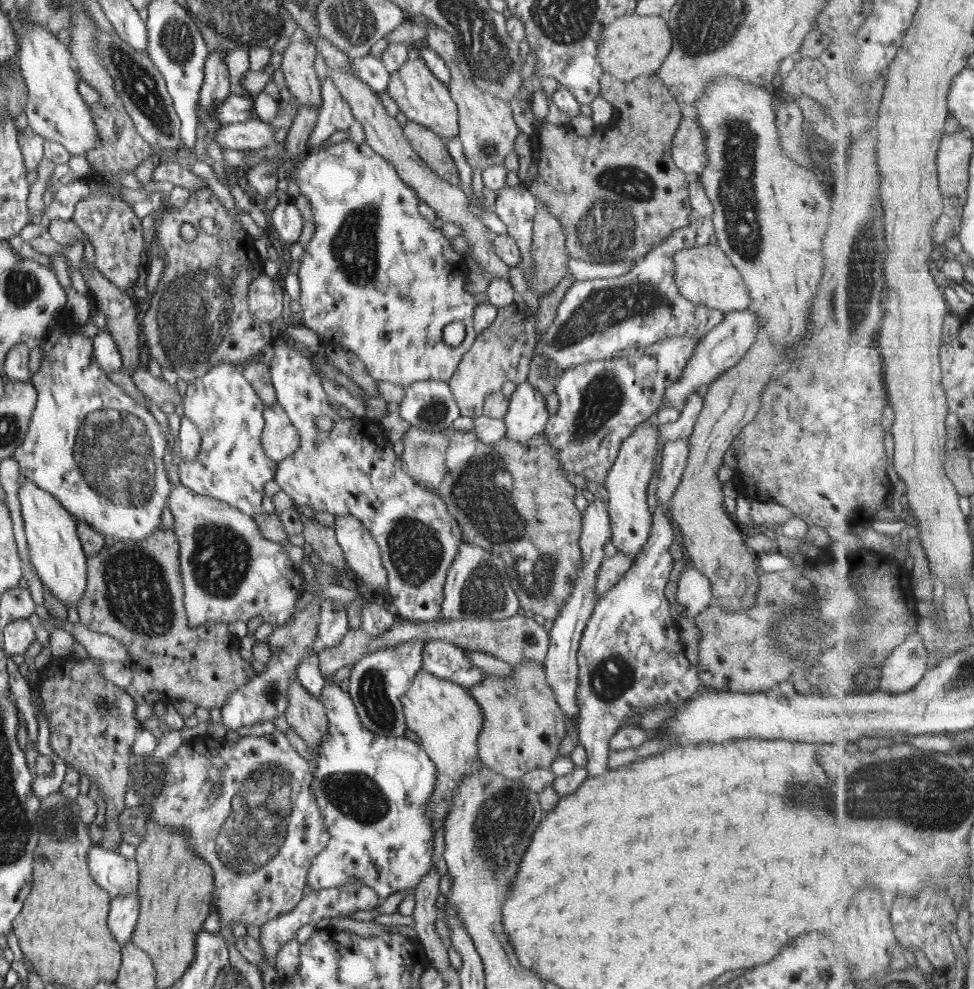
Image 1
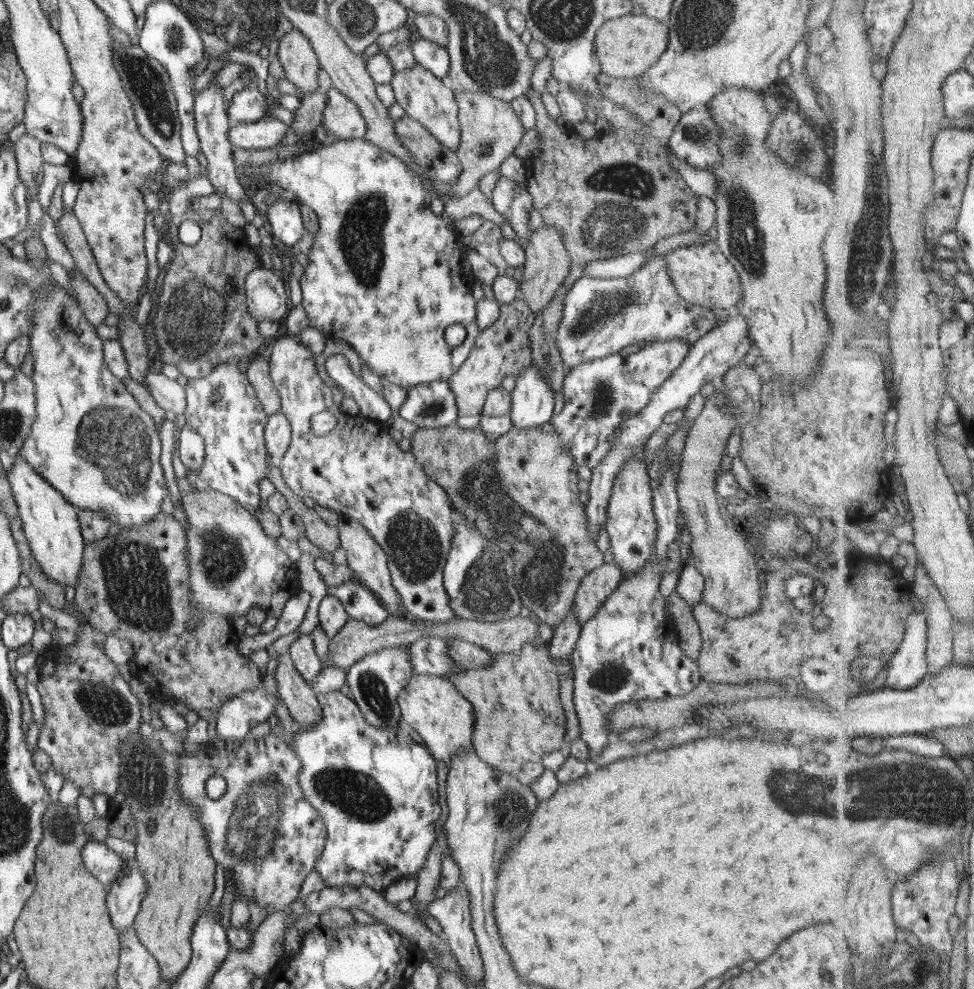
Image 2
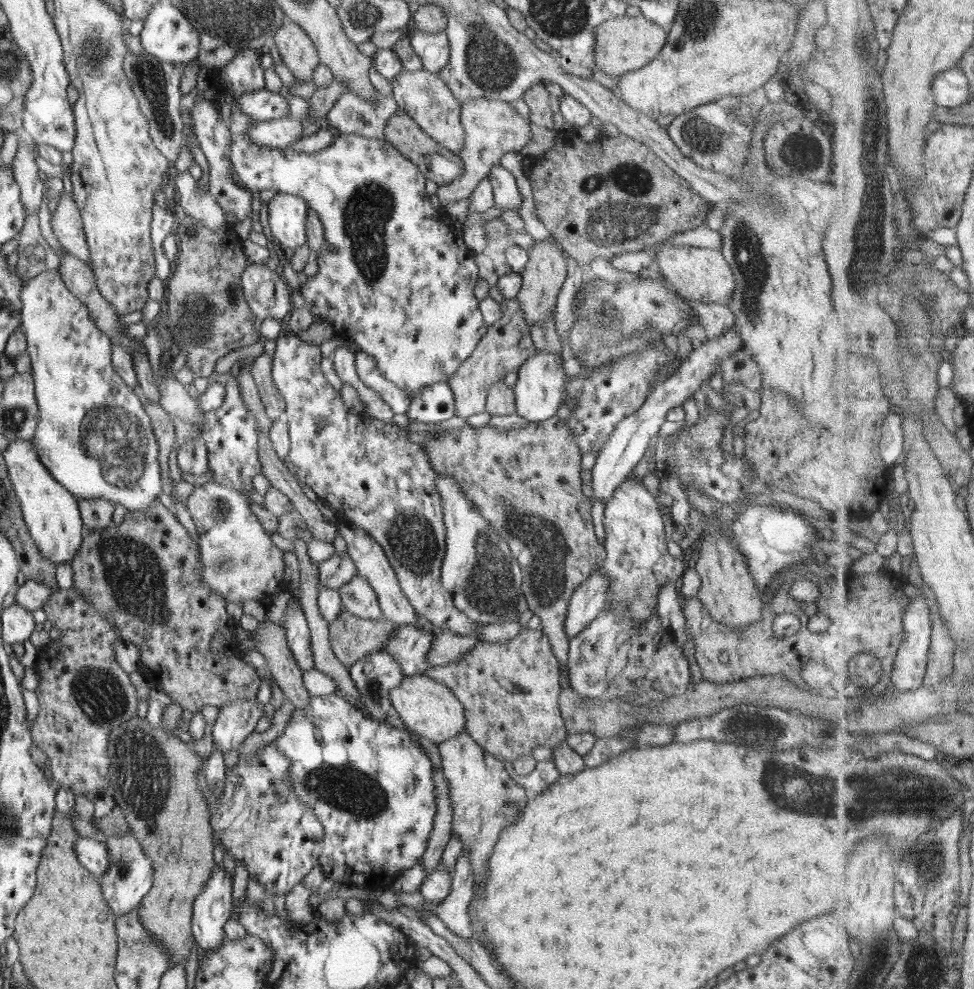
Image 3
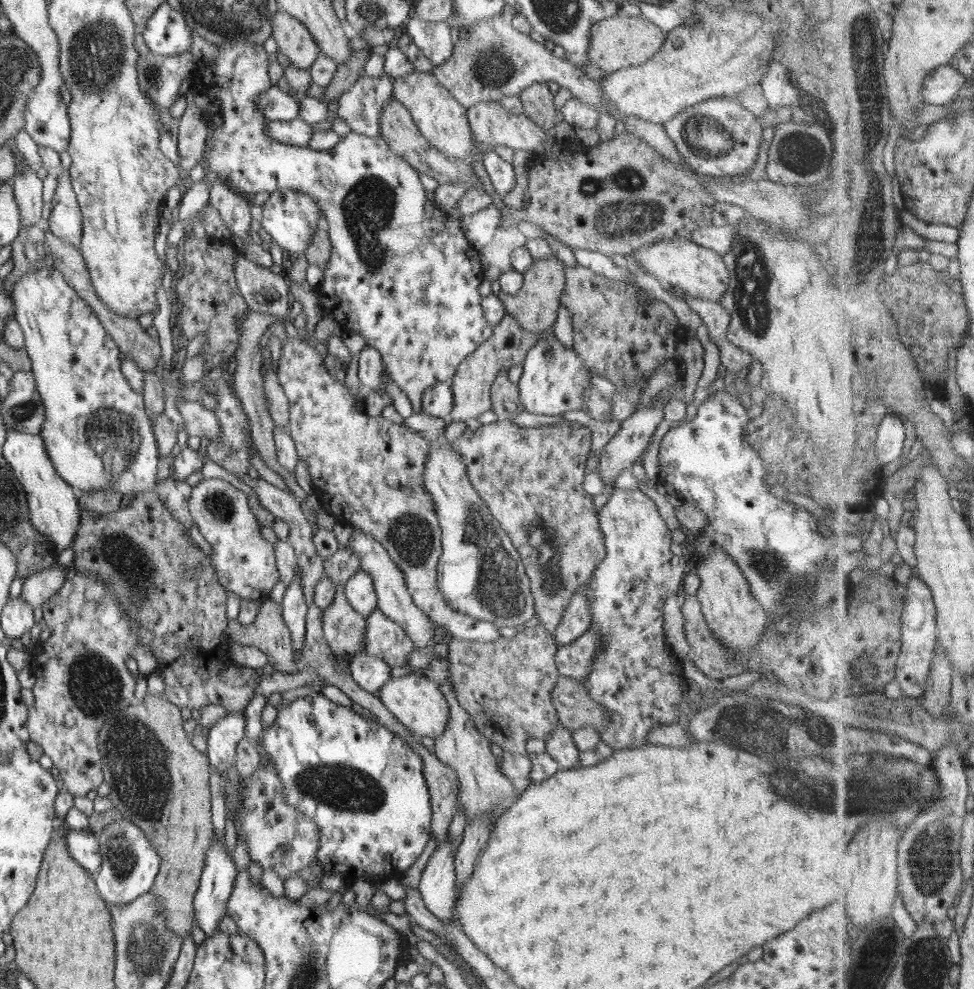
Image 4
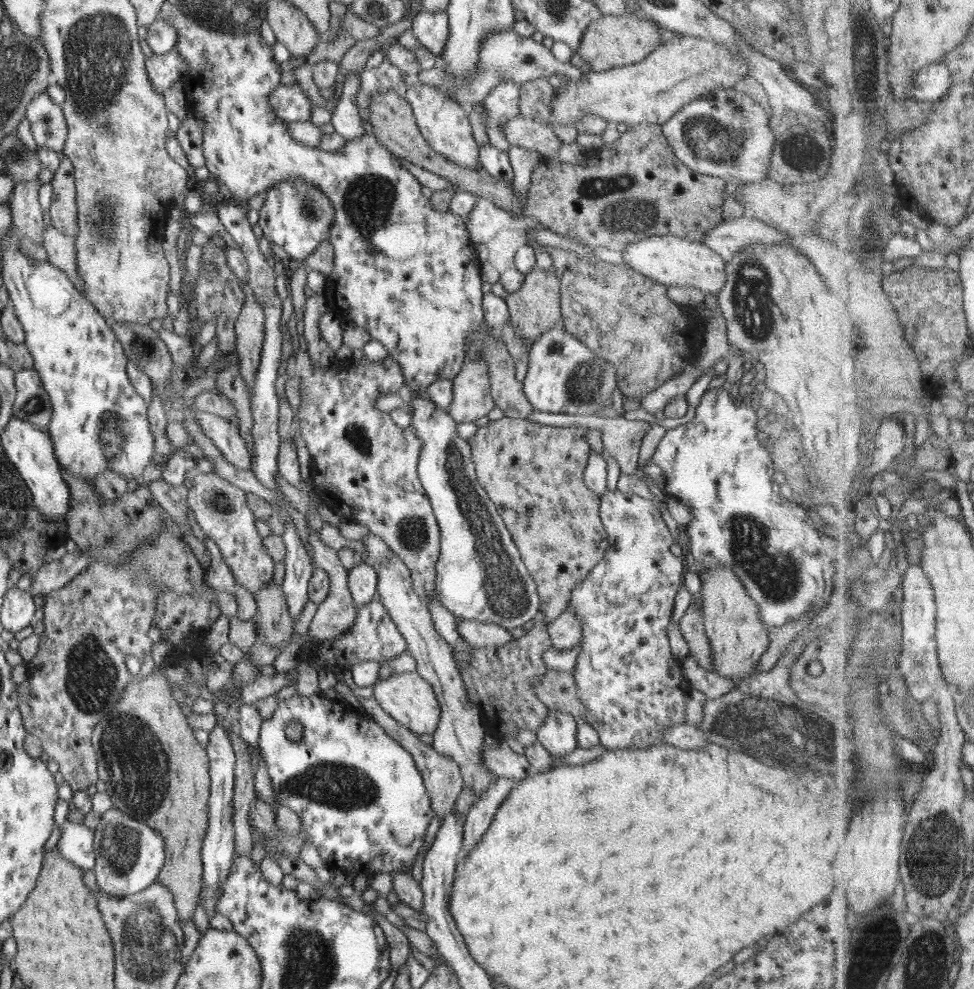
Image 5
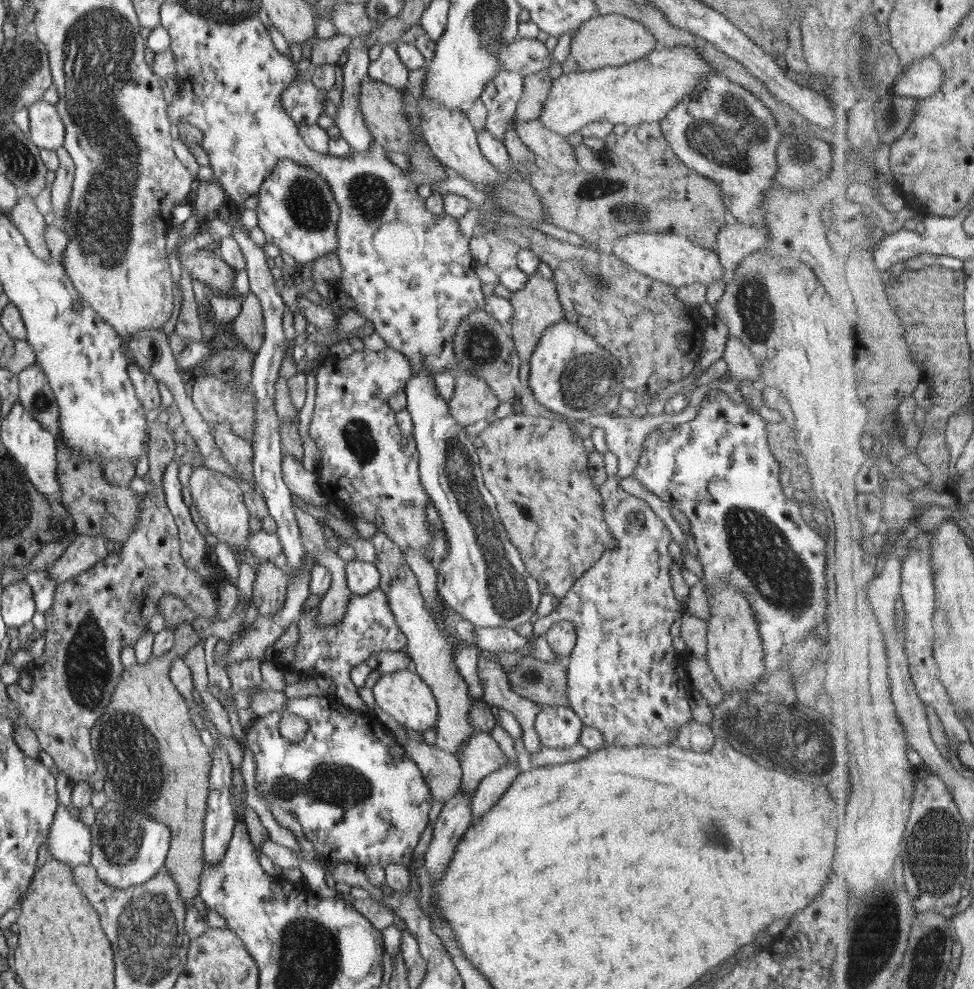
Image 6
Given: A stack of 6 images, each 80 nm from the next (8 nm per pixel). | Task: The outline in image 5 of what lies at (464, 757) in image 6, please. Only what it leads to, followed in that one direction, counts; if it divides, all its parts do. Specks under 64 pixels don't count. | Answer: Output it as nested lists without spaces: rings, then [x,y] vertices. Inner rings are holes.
[[[488,738],[481,752],[483,766],[493,776],[507,776],[511,779],[527,777],[530,762],[524,756],[514,753],[509,746],[504,746]]]

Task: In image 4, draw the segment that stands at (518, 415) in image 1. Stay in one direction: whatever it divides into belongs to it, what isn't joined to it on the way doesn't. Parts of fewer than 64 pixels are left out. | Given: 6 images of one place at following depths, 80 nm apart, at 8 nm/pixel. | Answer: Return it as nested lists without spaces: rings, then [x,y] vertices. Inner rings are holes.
[[[558,338],[541,340],[530,350],[523,362],[524,372],[518,382],[518,395],[524,411],[535,414],[558,417],[564,413],[582,411],[587,402],[590,389],[589,372],[578,352],[574,348],[566,348]]]

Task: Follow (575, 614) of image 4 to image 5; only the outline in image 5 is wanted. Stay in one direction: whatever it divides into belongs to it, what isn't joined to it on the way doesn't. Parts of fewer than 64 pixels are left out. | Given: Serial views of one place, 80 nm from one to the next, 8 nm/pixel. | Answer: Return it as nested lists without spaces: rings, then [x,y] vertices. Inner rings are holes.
[[[565,610],[552,624],[547,625],[552,647],[568,650],[581,644],[582,621],[571,610]]]

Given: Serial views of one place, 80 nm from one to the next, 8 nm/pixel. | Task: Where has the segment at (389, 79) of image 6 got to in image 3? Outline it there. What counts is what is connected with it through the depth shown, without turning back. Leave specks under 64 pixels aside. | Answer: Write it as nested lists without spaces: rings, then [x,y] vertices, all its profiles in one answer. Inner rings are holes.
[[[345,91],[329,110],[327,118],[330,121],[330,128],[335,132],[335,136],[351,134],[368,137],[369,139],[373,137],[383,138],[386,123],[398,109],[400,108],[393,95],[385,97],[378,95],[378,92],[376,92],[375,103],[371,103],[352,91]]]

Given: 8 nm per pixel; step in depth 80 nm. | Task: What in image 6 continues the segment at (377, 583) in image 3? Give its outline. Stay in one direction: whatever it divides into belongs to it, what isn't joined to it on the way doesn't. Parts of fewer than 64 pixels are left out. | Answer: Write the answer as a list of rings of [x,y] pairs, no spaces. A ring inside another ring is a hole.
[[[377,532],[370,539],[376,549],[374,564],[380,573],[379,587],[387,594],[389,607],[394,613],[394,620],[407,638],[405,648],[408,656],[415,662],[414,671],[428,684],[439,708],[435,745],[457,756],[459,746],[476,733],[469,723],[469,710],[476,698],[469,694],[467,682],[459,673],[459,668],[453,660],[451,645],[439,631],[433,616],[425,606],[419,580],[406,562],[404,552],[387,537],[386,533]]]

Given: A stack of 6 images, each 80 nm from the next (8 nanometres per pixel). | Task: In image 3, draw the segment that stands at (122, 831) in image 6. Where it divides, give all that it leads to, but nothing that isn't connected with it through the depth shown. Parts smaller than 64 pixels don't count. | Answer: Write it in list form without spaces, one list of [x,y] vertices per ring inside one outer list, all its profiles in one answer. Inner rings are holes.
[[[133,831],[110,836],[105,844],[108,855],[110,855],[110,866],[106,874],[99,878],[100,887],[102,887],[102,895],[108,907],[116,916],[121,917],[132,909],[139,908],[142,898],[153,886],[154,868],[152,868],[150,858],[142,854],[140,841],[136,840]]]

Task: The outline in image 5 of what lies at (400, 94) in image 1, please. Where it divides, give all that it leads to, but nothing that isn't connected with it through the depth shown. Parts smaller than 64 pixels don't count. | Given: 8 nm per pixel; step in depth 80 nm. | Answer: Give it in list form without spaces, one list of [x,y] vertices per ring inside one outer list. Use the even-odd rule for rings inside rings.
[[[407,77],[405,87],[407,89],[401,92],[401,96],[413,108],[413,115],[419,126],[419,131],[428,142],[428,145],[438,155],[455,162],[458,166],[478,170],[479,166],[481,166],[479,150],[472,135],[472,127],[468,121],[468,116],[465,115],[457,101],[446,95],[443,89],[422,84],[415,81],[415,77]]]

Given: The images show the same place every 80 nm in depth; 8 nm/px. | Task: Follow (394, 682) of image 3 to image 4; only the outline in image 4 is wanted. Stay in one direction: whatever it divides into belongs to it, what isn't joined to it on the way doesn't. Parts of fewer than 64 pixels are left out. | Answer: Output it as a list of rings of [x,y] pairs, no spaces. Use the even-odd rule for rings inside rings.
[[[362,652],[353,656],[349,662],[352,678],[361,689],[367,690],[377,697],[377,692],[386,680],[392,678],[390,666],[381,658],[368,656]]]

